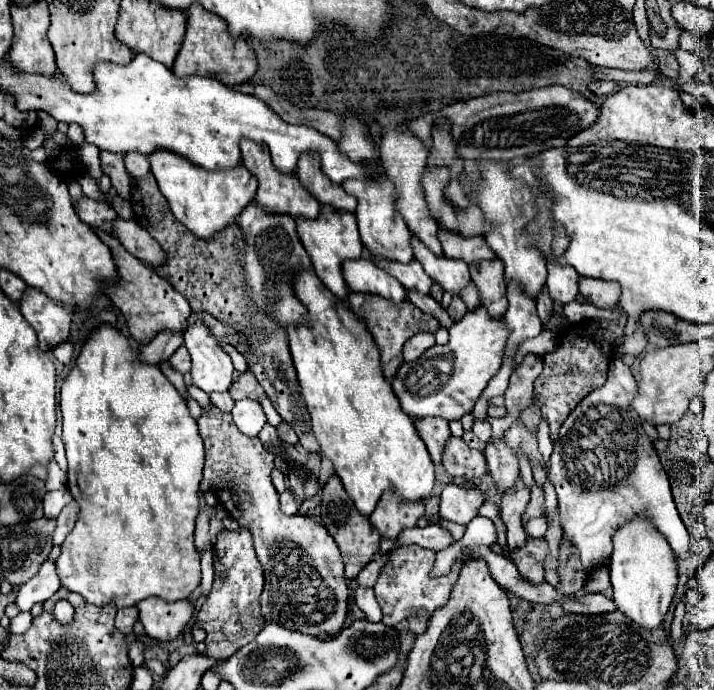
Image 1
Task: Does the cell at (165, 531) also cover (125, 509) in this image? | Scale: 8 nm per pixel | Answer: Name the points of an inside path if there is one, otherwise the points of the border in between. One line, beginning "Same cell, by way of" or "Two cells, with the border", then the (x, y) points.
Same cell, by way of (145, 524)

